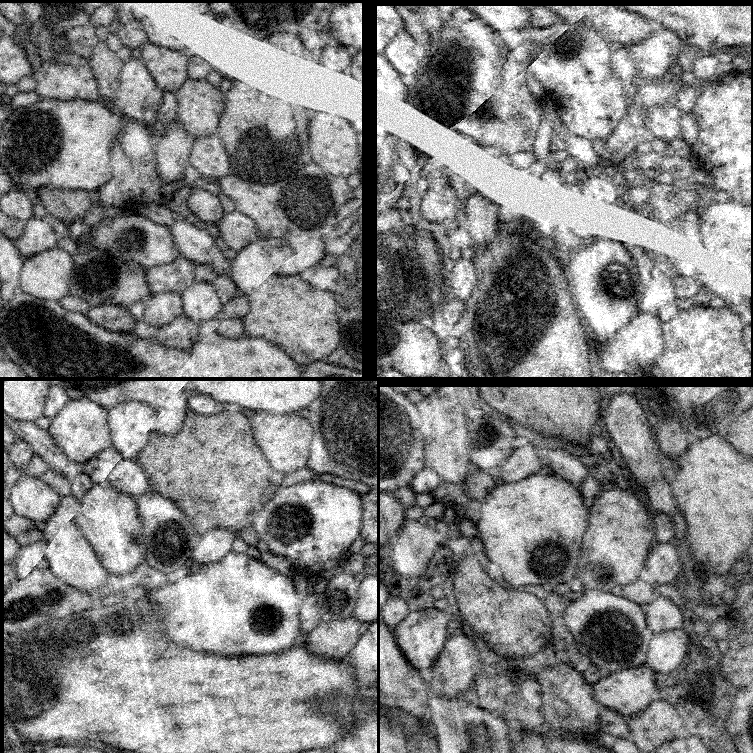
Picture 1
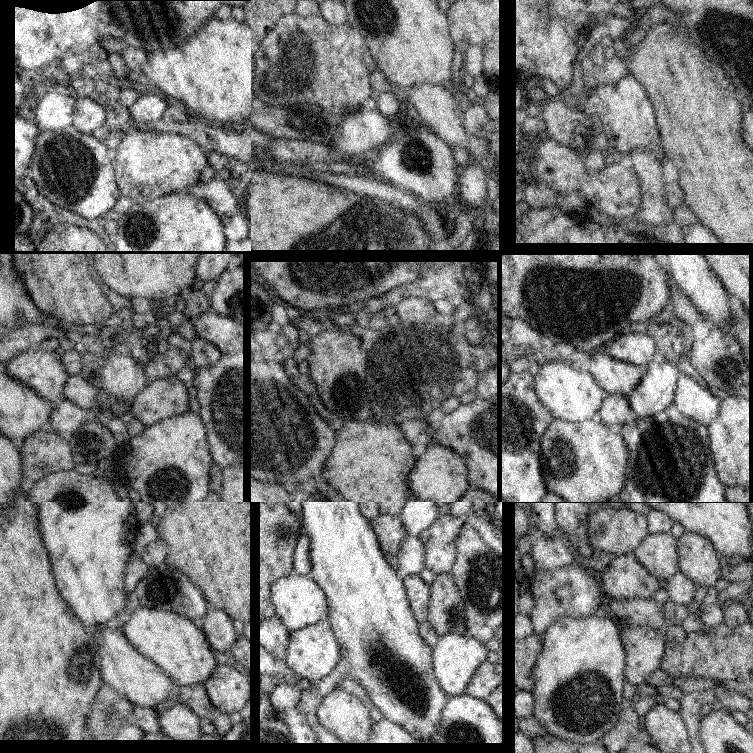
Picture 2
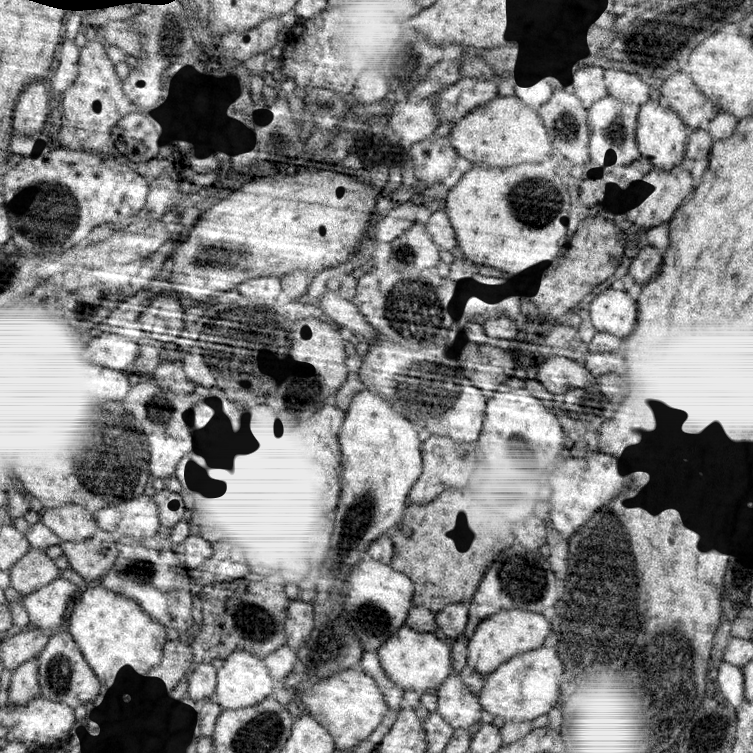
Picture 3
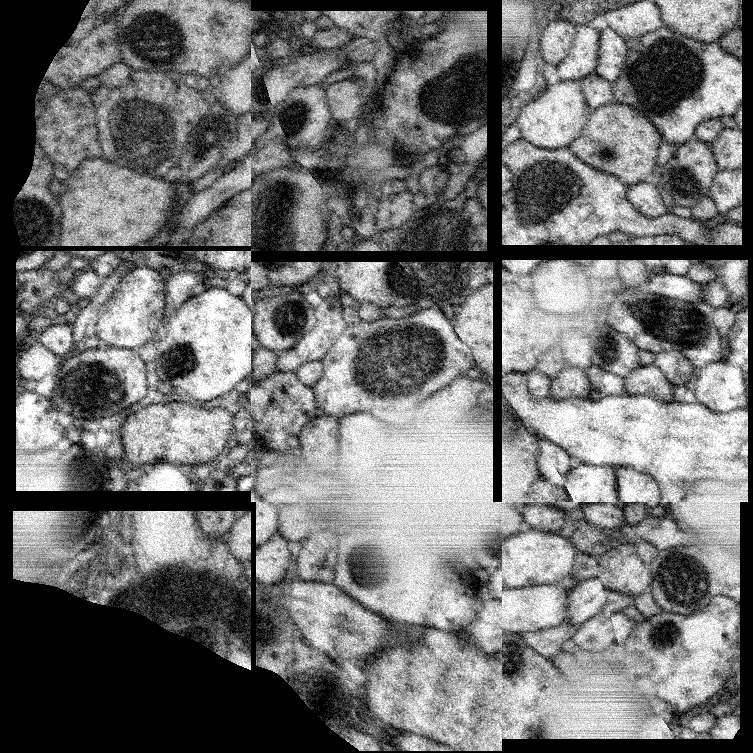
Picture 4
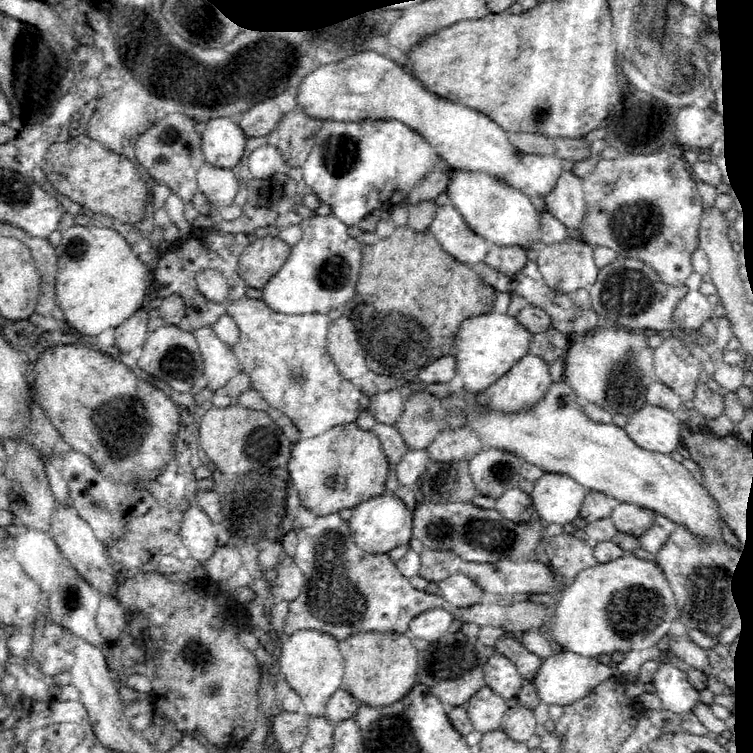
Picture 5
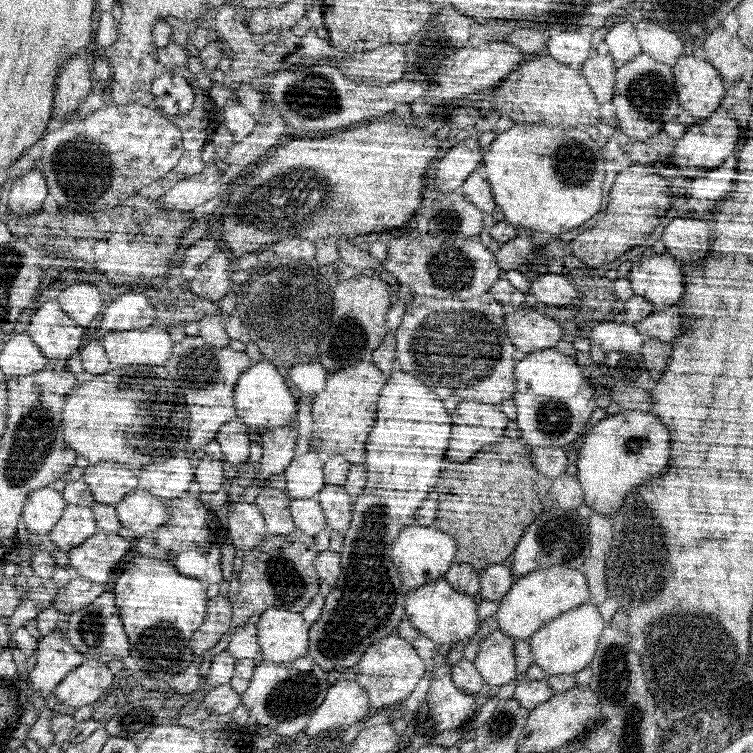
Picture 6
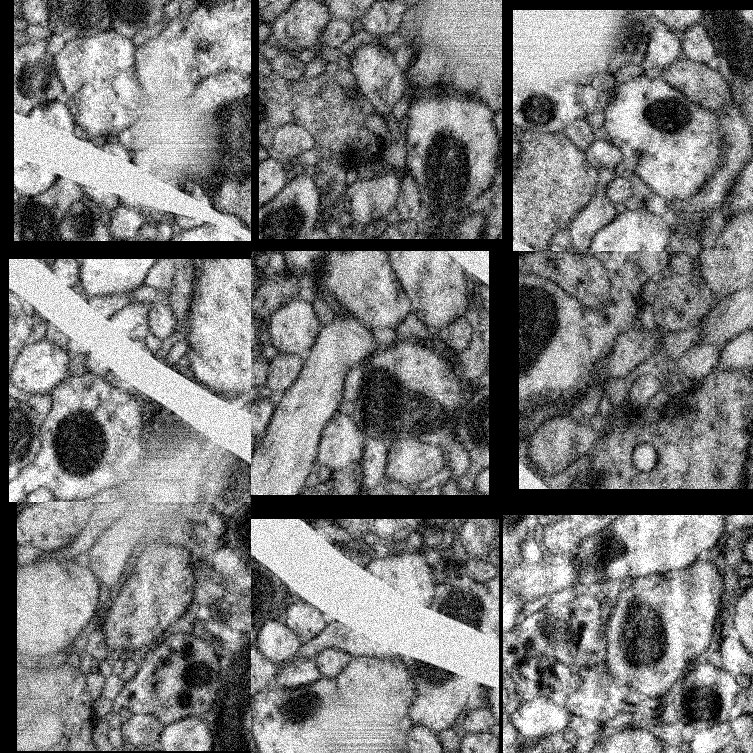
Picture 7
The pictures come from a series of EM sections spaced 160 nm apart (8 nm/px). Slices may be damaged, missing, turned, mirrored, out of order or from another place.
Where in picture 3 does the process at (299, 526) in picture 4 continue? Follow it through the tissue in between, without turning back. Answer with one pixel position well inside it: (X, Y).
(557, 374)

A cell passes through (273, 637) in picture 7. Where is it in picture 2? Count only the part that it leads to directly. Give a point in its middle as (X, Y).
(613, 377)

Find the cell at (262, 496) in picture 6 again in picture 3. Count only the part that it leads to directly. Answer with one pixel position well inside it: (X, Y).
(229, 562)

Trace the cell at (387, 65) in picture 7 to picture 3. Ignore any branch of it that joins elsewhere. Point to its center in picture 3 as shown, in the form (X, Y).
(65, 677)

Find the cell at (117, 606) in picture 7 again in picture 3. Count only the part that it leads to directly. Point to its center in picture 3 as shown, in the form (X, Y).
(599, 248)

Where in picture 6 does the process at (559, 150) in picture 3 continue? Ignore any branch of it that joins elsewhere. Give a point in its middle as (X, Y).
(600, 70)

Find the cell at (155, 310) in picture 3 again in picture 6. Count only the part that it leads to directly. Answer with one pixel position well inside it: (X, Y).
(214, 282)

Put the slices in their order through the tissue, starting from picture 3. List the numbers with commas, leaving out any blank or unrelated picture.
3, 6, 1, 2, 4, 5, 7

